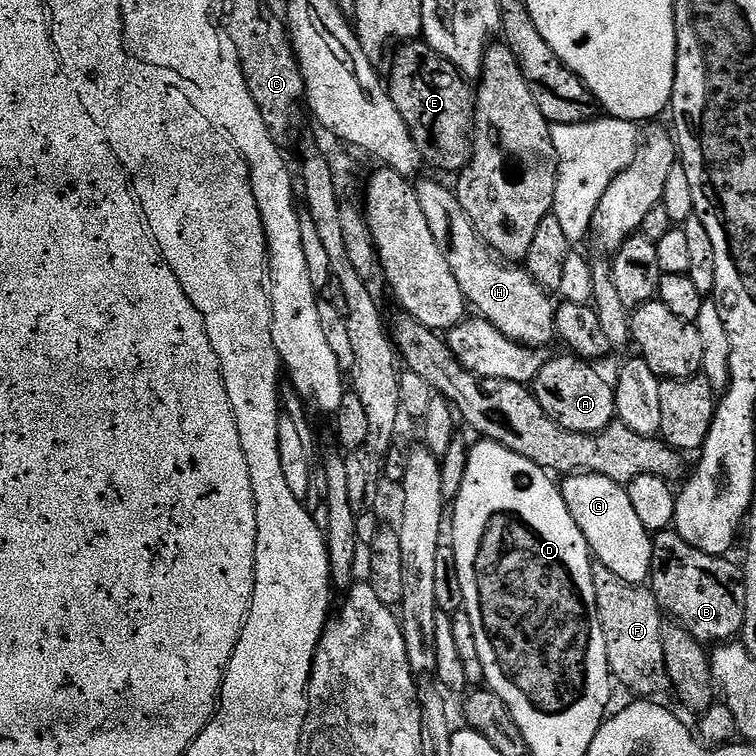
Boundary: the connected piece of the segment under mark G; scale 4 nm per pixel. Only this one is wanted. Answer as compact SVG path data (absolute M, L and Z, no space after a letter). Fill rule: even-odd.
M587 473L565 475L559 490L593 557L606 570L614 570L622 582L643 585L652 575L652 536L630 506L627 487L598 473Z

